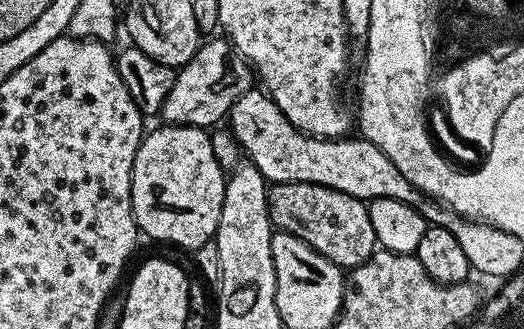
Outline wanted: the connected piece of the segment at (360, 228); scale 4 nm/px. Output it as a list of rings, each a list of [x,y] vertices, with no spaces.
[[[281,183],[267,190],[271,224],[276,230],[293,235],[313,247],[325,259],[350,271],[365,263],[377,252],[368,202],[345,195],[336,189],[313,183]]]

